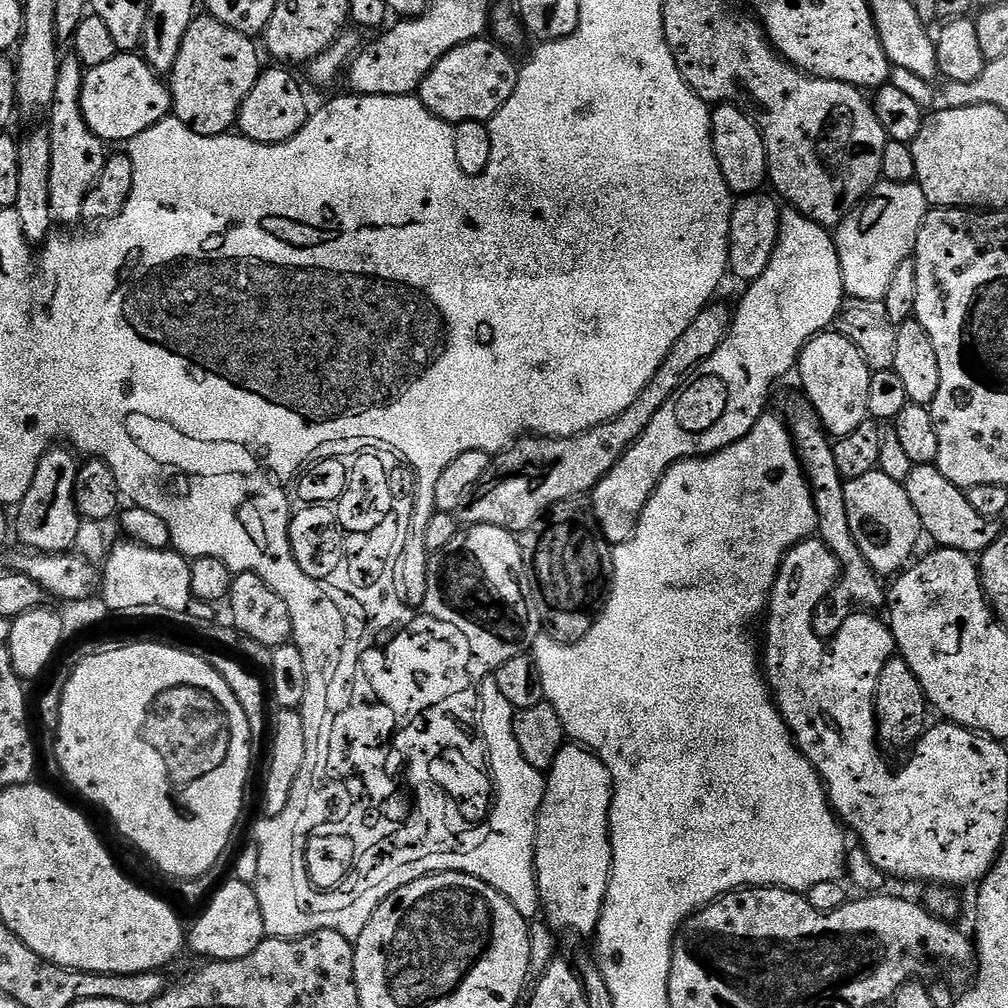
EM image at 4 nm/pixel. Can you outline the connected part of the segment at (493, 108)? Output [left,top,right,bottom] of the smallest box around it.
[418,38,518,126]

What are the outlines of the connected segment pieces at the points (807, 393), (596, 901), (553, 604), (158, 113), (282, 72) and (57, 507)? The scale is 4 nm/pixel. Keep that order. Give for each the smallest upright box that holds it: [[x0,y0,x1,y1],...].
[[800,330,873,438],[534,743,612,937],[523,499,612,644],[82,54,172,142],[239,66,310,144],[14,446,82,553]]

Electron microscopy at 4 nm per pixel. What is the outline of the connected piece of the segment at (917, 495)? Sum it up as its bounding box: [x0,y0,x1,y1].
[906,464,1002,554]

